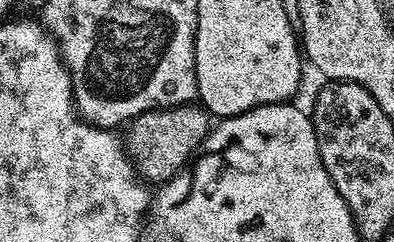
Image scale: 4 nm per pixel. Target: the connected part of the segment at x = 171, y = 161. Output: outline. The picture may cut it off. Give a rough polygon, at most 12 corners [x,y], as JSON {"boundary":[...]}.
{"boundary":[[197,104],[143,112],[123,147],[146,183],[190,164],[210,132]]}

